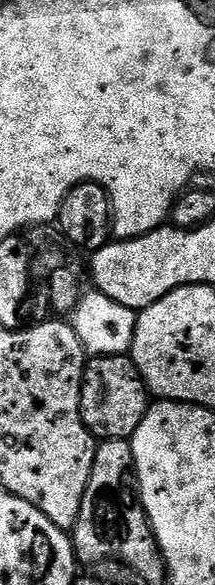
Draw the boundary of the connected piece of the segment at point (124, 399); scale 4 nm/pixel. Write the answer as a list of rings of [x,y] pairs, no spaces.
[[[103,354],[86,361],[81,381],[81,415],[85,426],[101,440],[132,439],[143,416],[149,411],[151,395],[145,388],[132,357],[124,354]]]

